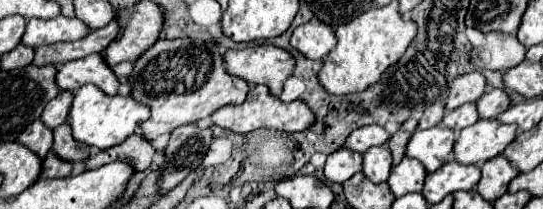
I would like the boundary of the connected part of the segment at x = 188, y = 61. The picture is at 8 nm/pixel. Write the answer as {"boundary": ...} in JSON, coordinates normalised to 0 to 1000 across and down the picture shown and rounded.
{"boundary":[[[293,187],[271,254],[249,292],[249,330],[238,359],[245,416],[241,464],[256,493],[274,502],[278,560],[260,598],[263,656],[282,675],[300,636],[359,589],[392,550],[422,493],[448,493],[459,445],[459,397],[436,378],[414,340],[411,254],[403,244],[400,196],[392,187]]]}

